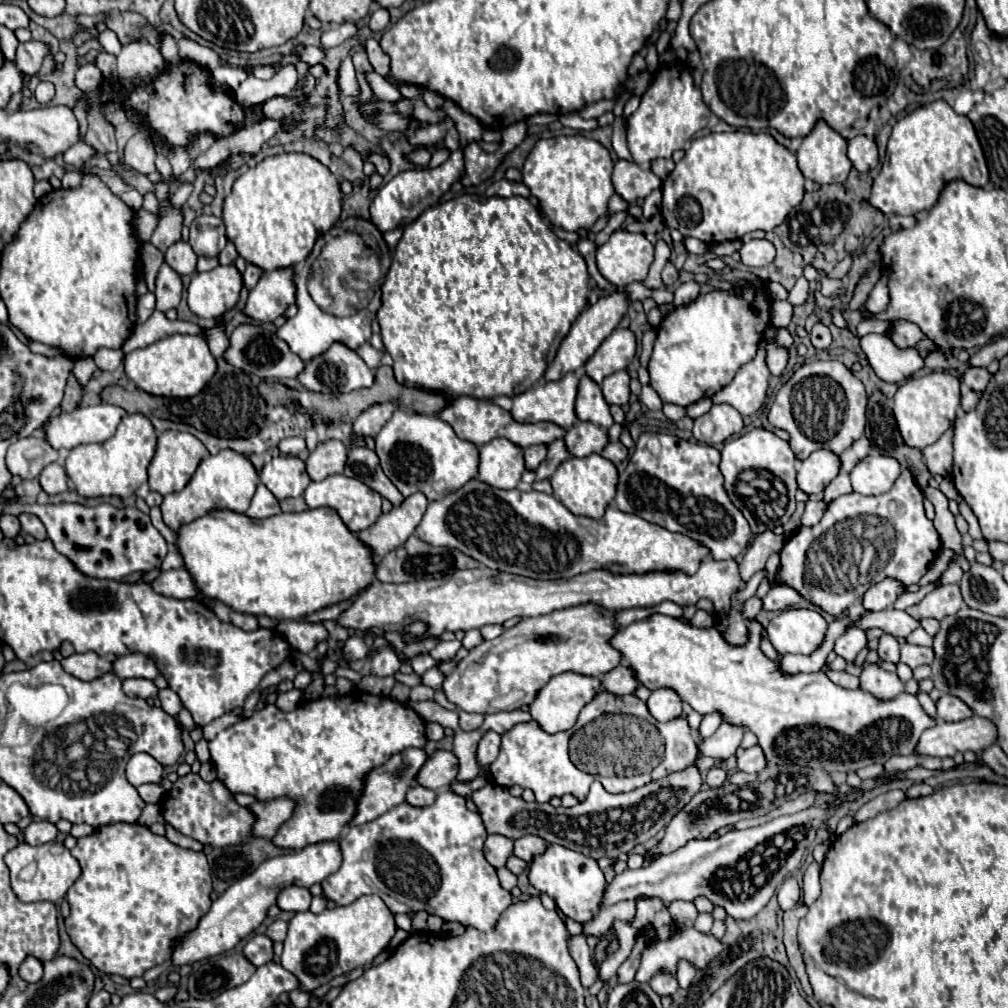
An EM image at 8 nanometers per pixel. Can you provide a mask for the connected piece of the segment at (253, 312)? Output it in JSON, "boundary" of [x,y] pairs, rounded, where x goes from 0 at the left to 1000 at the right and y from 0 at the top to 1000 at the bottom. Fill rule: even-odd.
{"boundary":[[[291,266],[271,268],[263,272],[257,282],[247,290],[241,312],[253,319],[265,321],[277,315],[287,302],[293,300]]]}

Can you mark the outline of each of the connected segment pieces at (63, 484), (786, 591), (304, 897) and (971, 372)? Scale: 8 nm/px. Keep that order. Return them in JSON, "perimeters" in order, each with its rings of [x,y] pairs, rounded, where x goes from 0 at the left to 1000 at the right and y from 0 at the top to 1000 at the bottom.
{"perimeters":[[[[49,460],[47,464],[43,464],[43,468],[39,472],[39,478],[41,478],[41,484],[49,492],[61,490],[68,484],[66,482],[66,470],[64,470],[64,464],[61,460]]],[[[765,581],[765,585],[757,593],[757,605],[761,607],[775,607],[785,601],[791,603],[797,599],[799,599],[797,591],[793,591],[787,583],[781,583],[781,581]]],[[[285,879],[275,889],[275,899],[283,905],[301,905],[307,903],[309,887],[305,881],[299,879]]],[[[961,365],[957,371],[955,371],[955,379],[967,387],[969,391],[973,391],[979,383],[979,379],[983,377],[983,371],[977,367],[977,365]]]]}

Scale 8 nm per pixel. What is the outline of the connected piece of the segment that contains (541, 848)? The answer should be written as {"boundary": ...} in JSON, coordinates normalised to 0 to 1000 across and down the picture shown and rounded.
{"boundary":[[[519,829],[511,833],[509,847],[521,855],[529,855],[529,851],[541,847],[543,841],[545,841],[545,835],[539,833],[537,829]]]}

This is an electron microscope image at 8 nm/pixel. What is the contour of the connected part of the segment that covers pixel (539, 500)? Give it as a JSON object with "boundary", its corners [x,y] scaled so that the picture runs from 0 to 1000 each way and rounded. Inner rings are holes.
{"boundary":[[[473,474],[463,478],[455,488],[426,498],[412,528],[424,540],[453,544],[483,563],[531,575],[568,573],[584,565],[604,565],[612,569],[678,567],[688,571],[693,560],[705,550],[699,540],[680,530],[664,528],[630,510],[602,504],[594,516],[570,512],[551,492],[531,486],[493,486]]]}

